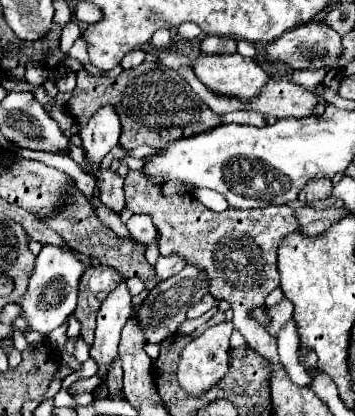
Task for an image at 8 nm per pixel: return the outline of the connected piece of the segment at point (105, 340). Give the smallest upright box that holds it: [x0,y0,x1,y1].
[91,280,131,388]

